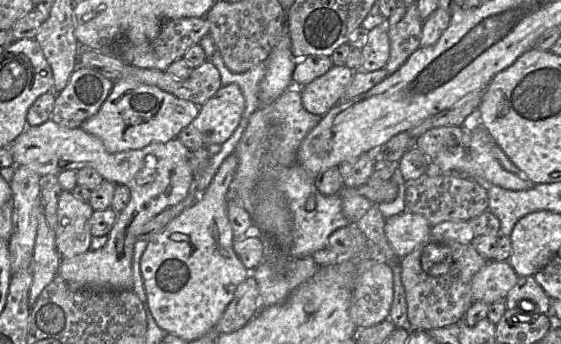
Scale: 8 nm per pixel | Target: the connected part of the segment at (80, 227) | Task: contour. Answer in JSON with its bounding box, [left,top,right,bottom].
[55,191,94,259]

